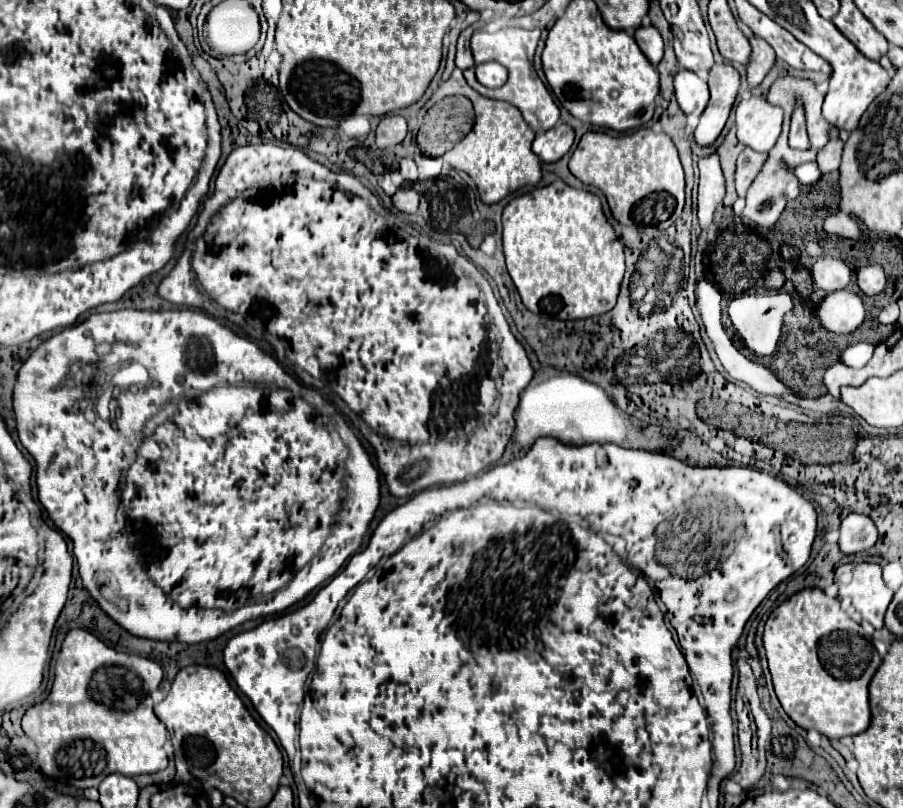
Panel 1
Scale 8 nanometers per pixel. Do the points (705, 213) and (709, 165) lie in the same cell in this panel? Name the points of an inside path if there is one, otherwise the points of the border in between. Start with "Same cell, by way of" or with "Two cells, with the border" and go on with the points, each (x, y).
Same cell, by way of (710, 189)

